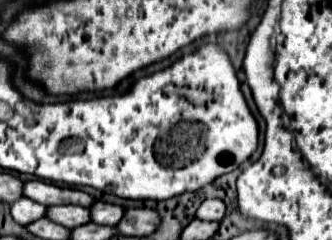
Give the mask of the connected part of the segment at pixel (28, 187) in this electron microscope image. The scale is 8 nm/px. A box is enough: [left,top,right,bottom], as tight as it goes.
[23,179,95,207]

